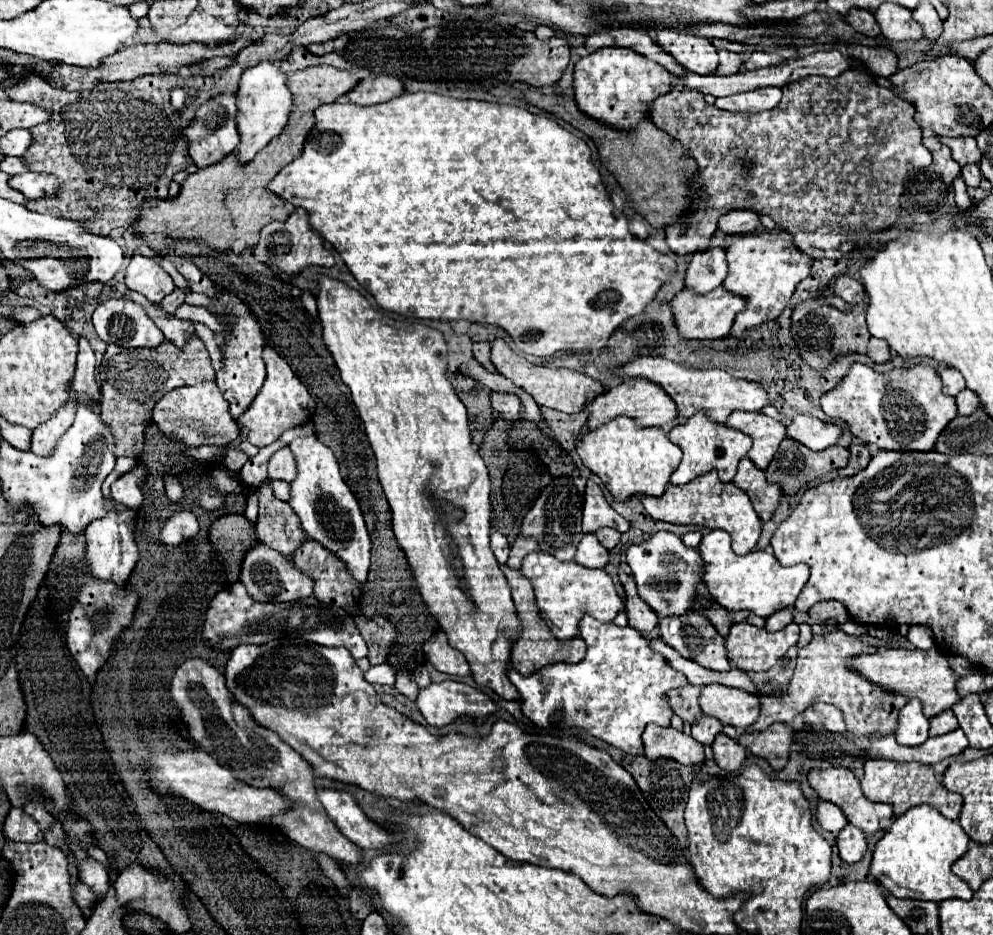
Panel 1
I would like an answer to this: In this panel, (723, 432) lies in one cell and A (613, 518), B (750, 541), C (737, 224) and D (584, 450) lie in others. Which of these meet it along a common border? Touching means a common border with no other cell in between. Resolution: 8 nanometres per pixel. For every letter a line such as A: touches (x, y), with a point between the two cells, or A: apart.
A: apart
B: touches (699, 476)
C: apart
D: touches (681, 456)

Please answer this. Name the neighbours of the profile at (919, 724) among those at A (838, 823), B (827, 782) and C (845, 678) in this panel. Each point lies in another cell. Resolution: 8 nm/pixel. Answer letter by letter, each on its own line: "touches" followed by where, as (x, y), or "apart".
A: apart
B: apart
C: touches (897, 715)

